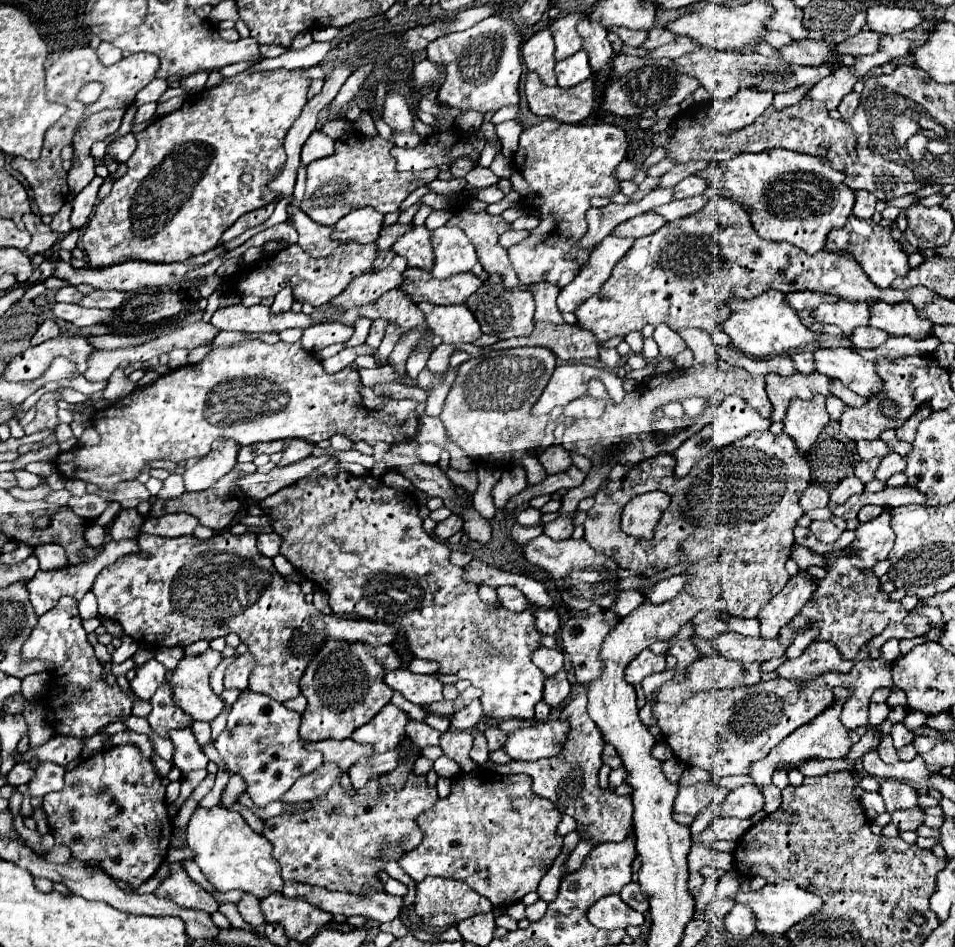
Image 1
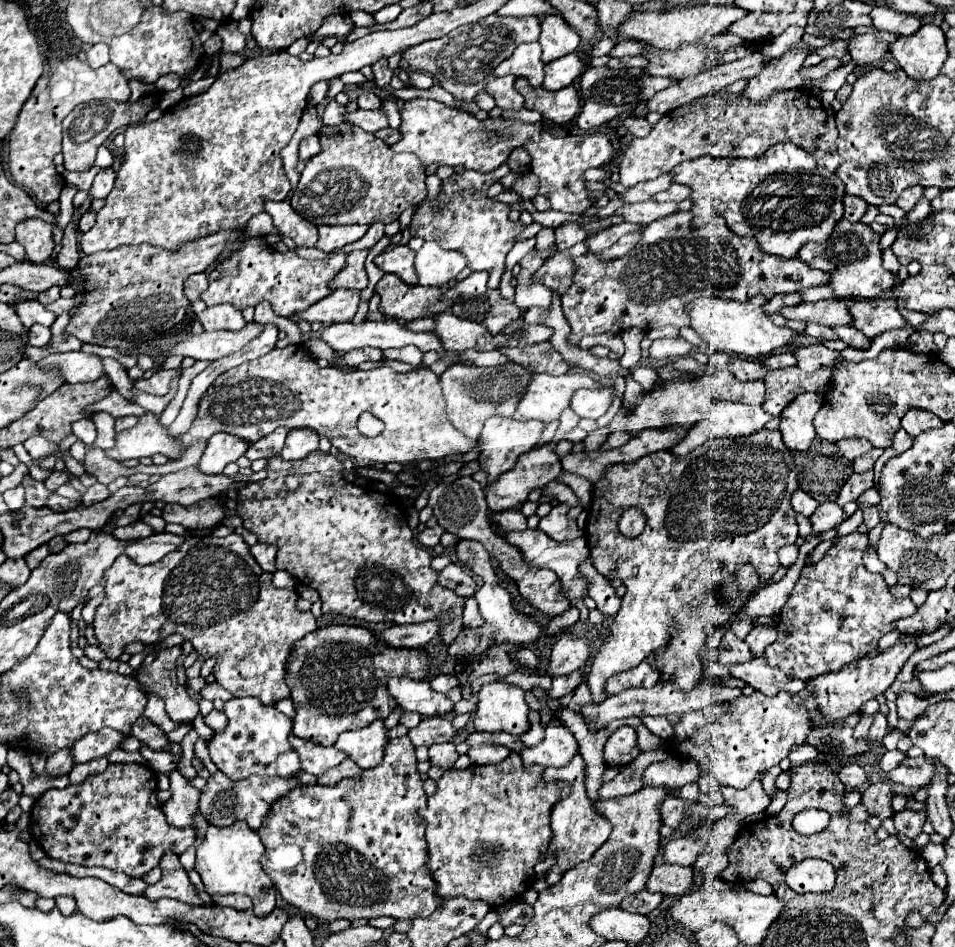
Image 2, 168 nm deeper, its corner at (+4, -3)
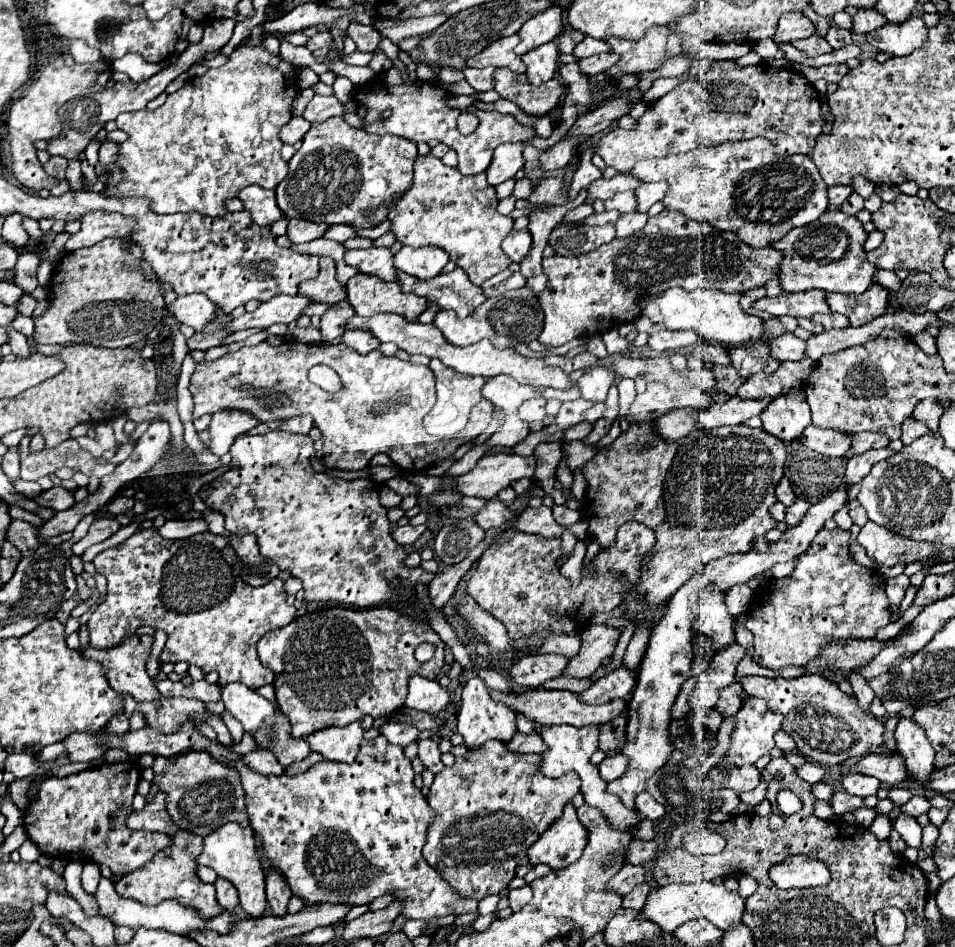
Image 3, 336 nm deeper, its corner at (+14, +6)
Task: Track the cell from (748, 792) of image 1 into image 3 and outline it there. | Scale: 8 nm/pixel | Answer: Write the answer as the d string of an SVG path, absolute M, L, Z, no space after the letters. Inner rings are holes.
M745 765L745 767L735 767L731 769L731 773L725 778L720 778L718 774L707 775L707 778L719 782L722 787L729 787L737 793L743 793L743 791L751 791L759 785L759 777L761 773L757 771L755 765Z

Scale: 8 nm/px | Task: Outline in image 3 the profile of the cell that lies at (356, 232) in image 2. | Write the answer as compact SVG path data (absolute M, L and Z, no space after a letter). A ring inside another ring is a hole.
M289 219L287 237L293 243L307 243L307 241L323 237L327 229L329 229L329 225L325 225L325 223L309 223L305 219Z

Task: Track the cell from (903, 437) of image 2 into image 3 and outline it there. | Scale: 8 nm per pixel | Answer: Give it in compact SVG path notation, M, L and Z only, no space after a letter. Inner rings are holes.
M905 419L905 423L901 425L901 441L903 441L903 445L913 443L917 437L921 437L921 435L925 435L925 433L931 433L931 431L929 431L929 429L925 427L925 423L921 423L921 421Z

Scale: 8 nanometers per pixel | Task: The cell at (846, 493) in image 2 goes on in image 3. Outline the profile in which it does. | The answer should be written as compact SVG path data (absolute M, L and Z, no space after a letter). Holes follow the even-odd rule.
M885 447L885 449L869 449L869 451L861 453L861 455L851 457L849 463L847 463L847 469L845 469L843 485L849 487L849 489L857 487L861 483L861 479L869 473L869 469L871 469L873 463L877 463L881 459L887 459L891 455L893 455L893 451L889 447Z

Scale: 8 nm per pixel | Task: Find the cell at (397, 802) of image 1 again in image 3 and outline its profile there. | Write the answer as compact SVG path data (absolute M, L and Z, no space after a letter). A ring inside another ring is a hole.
M185 723L181 731L173 735L165 735L153 727L143 727L139 731L129 731L125 735L111 735L105 727L95 731L97 739L105 743L105 749L125 749L129 755L141 753L159 753L163 757L177 755L187 747L207 751L211 757L225 757L225 765L239 769L241 783L245 789L245 803L251 821L251 829L255 837L261 841L263 853L269 861L269 867L277 871L289 885L291 893L309 901L309 903L345 903L345 905L369 905L373 899L381 895L393 895L395 901L405 903L401 909L403 917L411 919L431 919L441 915L463 915L477 911L477 899L459 897L445 879L441 879L439 871L433 871L429 863L425 863L421 849L427 837L427 825L433 819L433 809L425 801L423 793L413 785L413 769L411 761L405 759L403 747L389 743L383 735L377 739L363 739L361 751L355 763L337 763L323 761L311 767L309 771L297 777L263 777L237 761L237 755L219 745L219 741L205 739L193 723Z

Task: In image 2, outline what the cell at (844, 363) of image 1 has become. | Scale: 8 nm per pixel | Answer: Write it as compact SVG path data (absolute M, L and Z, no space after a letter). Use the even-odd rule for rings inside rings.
M823 344L797 348L793 354L797 358L797 366L809 374L817 372L821 366L829 366L829 364L835 364L839 360L839 354L835 350L825 348Z

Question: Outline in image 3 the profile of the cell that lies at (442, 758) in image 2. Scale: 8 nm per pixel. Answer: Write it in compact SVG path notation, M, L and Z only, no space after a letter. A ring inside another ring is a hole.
M421 739L419 741L419 759L433 773L439 773L443 769L441 751L439 751L439 745L433 739Z

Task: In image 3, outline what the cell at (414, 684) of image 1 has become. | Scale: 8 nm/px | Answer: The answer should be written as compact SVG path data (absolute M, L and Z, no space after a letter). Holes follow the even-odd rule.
M413 675L409 679L405 707L435 715L443 711L447 703L449 703L449 693L435 679L425 679L421 675Z

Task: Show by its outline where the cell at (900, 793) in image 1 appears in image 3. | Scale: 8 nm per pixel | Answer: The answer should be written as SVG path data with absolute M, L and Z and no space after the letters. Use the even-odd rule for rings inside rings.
M837 791L829 803L833 805L833 811L837 811L837 815L843 815L847 811L861 809L863 801L865 799L857 799L857 795L849 795L847 791Z

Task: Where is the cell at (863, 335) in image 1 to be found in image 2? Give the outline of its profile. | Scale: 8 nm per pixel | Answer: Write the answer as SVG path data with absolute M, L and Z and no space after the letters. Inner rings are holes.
M837 326L833 328L839 334L839 340L843 340L847 346L855 346L855 348L867 348L871 344L871 340L867 340L867 336L863 336L863 332L859 332L853 326Z

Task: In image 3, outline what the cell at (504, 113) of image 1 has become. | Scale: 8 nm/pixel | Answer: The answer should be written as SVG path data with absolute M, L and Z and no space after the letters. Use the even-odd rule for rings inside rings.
M493 66L485 67L485 69L467 69L463 73L465 73L467 83L475 91L491 91L491 89L495 89L495 79L493 79L495 68Z

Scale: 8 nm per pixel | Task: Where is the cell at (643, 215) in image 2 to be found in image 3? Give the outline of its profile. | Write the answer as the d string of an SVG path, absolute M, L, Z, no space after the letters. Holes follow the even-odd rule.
M623 191L613 195L613 199L605 201L605 209L617 209L619 213L633 213L637 211L637 199L633 191Z

